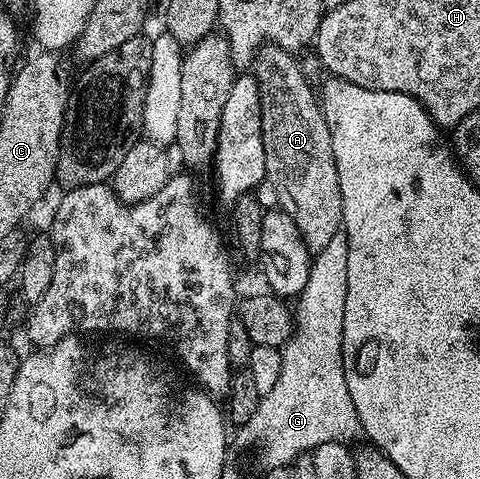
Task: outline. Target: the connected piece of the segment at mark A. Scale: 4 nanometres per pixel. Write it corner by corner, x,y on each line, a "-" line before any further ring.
271,43
260,46
254,57
254,76
260,83
260,118
262,127
262,147
266,151
268,160
267,180
272,181
276,188
276,197
279,208
294,219
302,239
309,251
317,251
326,247
336,232
344,224
344,208
342,207
342,191
340,190
340,176
334,159
332,146
332,129
326,123
324,111
320,107
317,90
312,89
309,78
306,76
301,62
295,61
289,50

